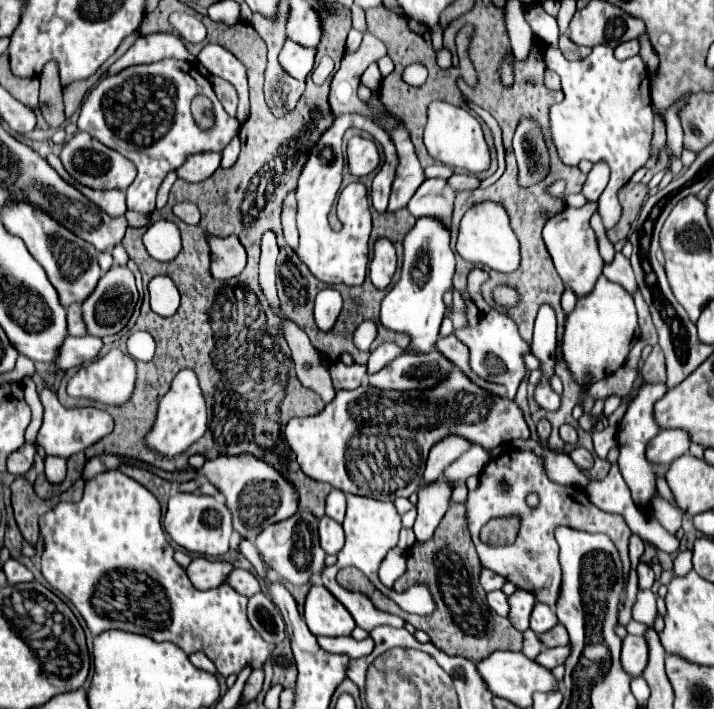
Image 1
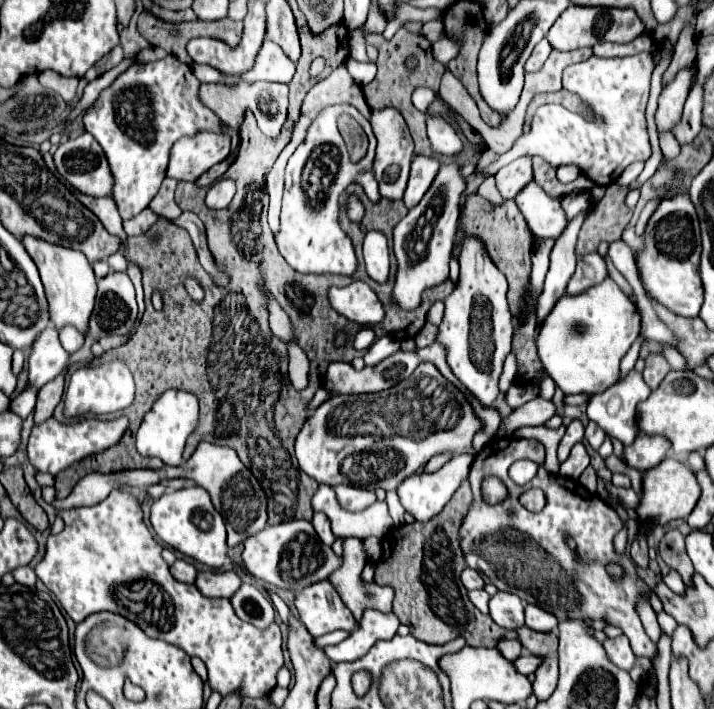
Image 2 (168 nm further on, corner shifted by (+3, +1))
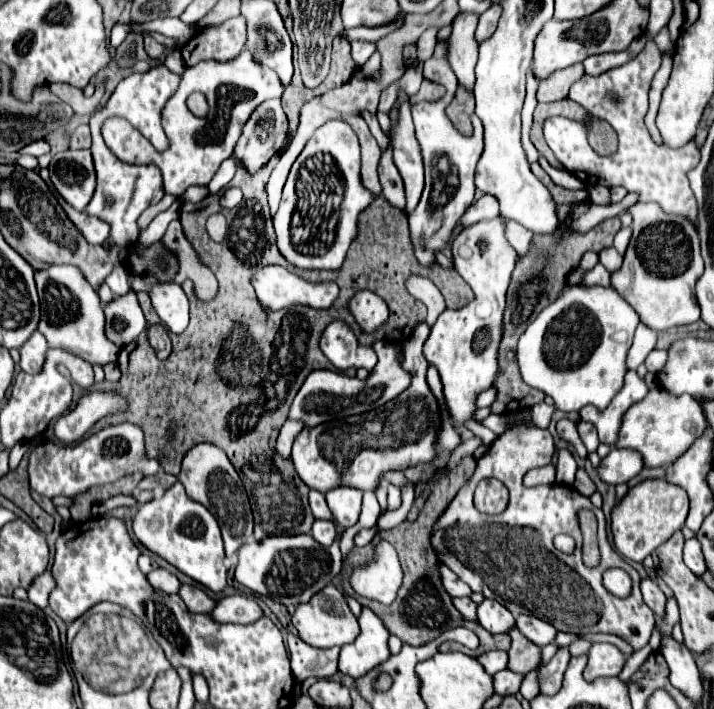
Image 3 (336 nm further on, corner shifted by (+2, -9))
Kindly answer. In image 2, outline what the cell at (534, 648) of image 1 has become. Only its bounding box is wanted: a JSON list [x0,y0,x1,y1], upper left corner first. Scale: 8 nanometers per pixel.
[497,638,521,660]

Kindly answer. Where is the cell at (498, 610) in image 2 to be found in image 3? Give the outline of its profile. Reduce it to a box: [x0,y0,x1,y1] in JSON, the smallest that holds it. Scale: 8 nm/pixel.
[476,600,516,634]

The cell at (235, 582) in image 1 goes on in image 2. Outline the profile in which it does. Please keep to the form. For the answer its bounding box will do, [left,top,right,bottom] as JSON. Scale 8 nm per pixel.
[195,570,241,598]

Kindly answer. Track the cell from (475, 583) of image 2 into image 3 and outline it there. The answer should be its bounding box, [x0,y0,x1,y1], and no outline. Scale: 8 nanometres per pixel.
[438,564,472,596]

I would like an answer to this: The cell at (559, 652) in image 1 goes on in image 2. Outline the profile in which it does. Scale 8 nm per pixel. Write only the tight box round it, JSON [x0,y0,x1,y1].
[515,652,541,676]

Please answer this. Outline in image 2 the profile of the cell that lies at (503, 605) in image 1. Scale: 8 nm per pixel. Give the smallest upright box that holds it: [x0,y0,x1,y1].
[469,590,489,614]

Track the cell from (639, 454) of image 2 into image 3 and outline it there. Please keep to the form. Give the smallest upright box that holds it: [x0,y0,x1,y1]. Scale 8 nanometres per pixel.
[598,448,644,484]

